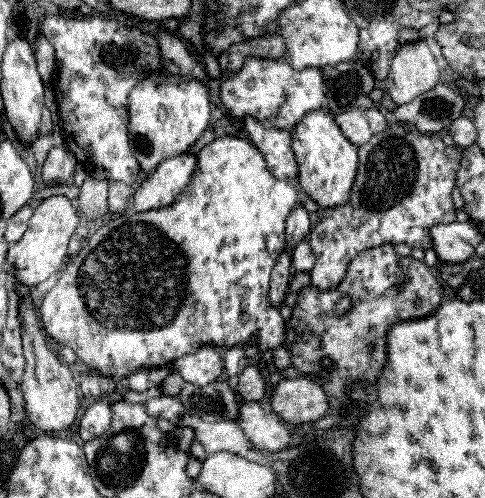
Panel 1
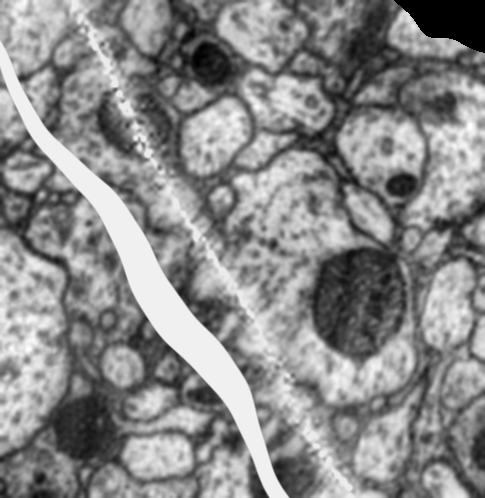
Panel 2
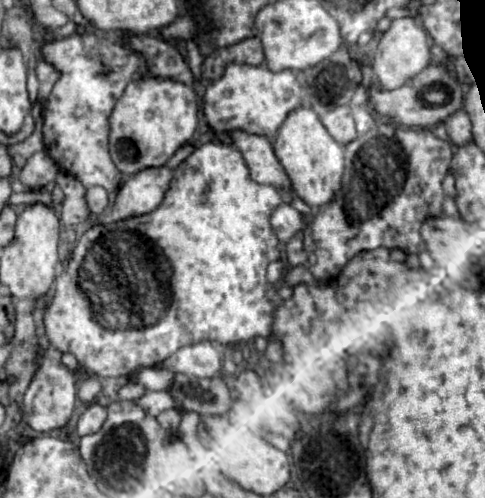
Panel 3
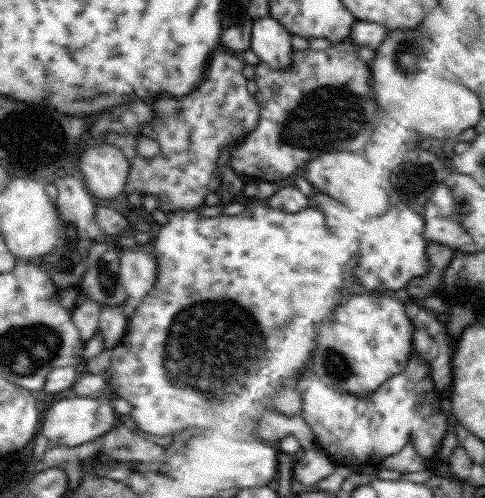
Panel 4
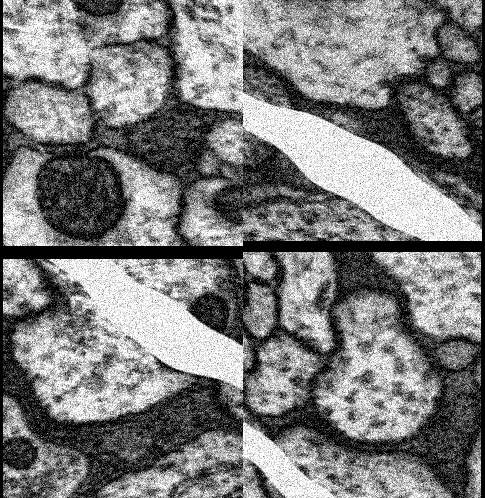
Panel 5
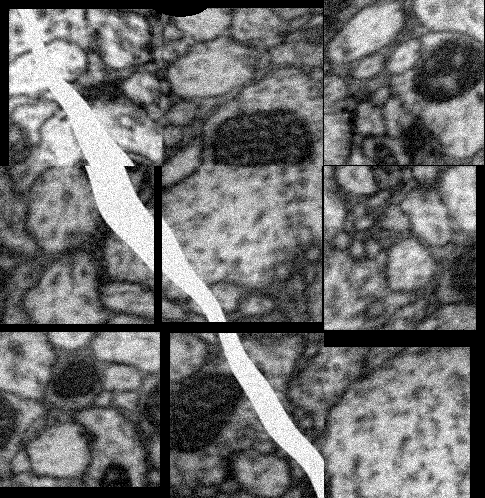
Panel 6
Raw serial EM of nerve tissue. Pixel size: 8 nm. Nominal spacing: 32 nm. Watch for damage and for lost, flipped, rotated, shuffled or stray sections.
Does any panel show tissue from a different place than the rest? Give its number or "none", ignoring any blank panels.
5

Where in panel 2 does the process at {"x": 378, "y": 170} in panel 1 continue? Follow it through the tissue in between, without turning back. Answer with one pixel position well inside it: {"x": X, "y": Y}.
{"x": 114, "y": 117}

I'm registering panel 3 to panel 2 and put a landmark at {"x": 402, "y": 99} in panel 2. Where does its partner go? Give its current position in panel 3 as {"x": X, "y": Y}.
{"x": 144, "y": 72}

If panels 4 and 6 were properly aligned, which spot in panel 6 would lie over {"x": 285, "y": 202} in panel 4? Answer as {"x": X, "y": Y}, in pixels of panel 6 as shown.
{"x": 227, "y": 295}

